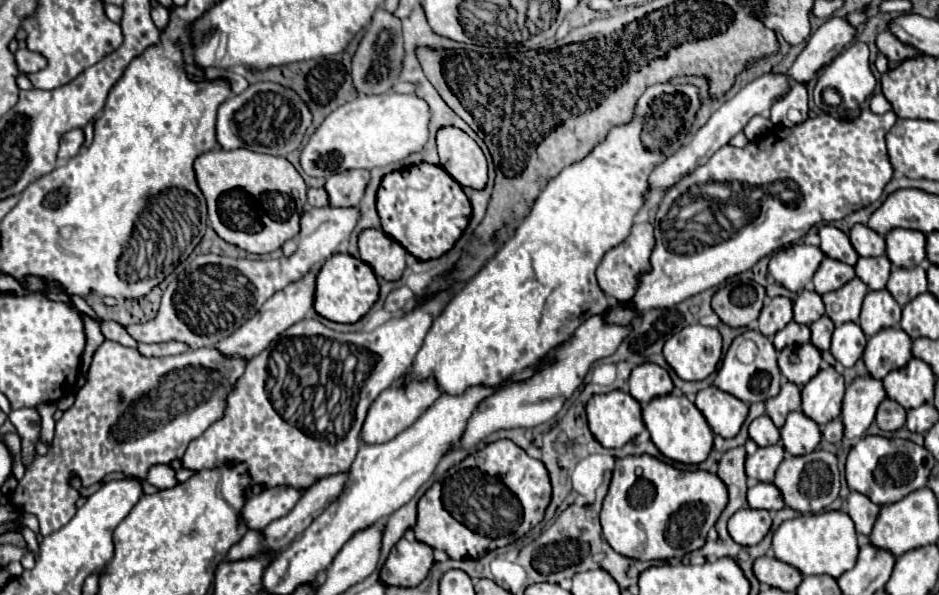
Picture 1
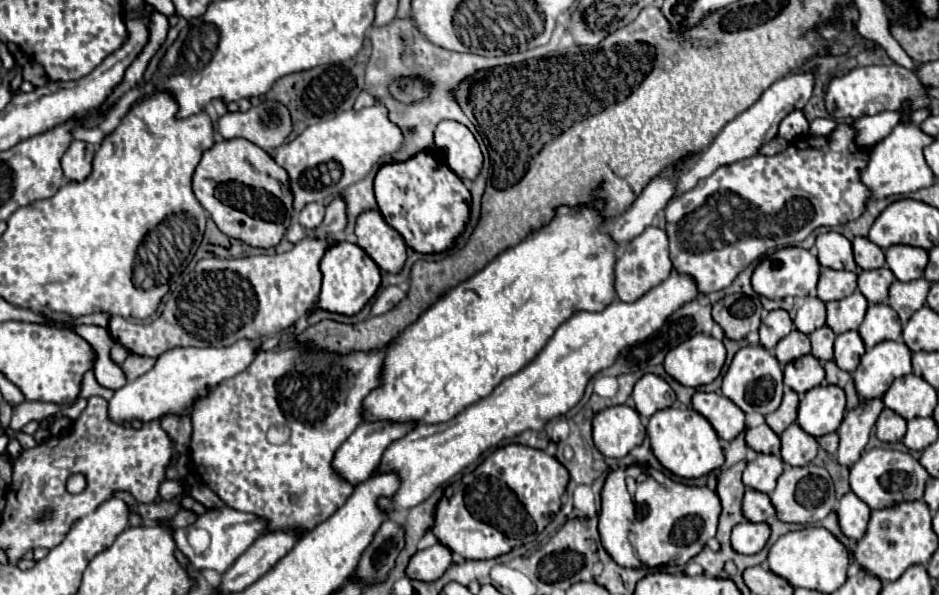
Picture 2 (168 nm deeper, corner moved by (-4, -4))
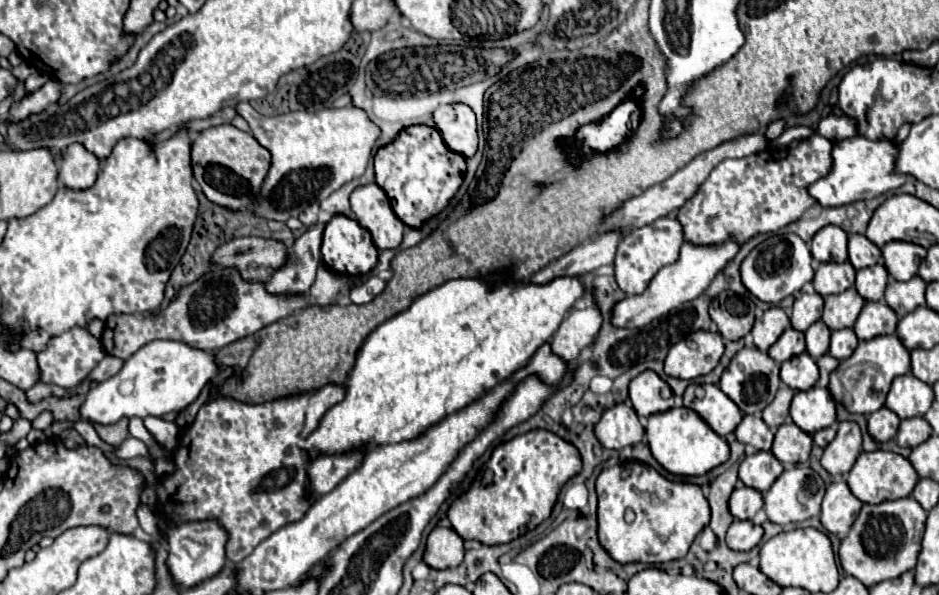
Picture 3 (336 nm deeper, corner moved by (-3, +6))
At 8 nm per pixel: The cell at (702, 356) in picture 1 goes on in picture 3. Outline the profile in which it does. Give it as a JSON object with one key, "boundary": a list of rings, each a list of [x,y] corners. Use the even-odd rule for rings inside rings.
{"boundary":[[[697,330],[677,342],[667,358],[665,372],[675,378],[693,380],[697,376],[709,374],[723,354],[723,338],[719,332]]]}

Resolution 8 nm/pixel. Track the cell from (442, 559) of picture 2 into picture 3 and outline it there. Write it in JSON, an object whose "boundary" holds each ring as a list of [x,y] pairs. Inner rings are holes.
{"boundary":[[[433,528],[427,536],[427,546],[423,552],[423,564],[435,570],[445,570],[459,566],[463,560],[463,540],[453,528]]]}

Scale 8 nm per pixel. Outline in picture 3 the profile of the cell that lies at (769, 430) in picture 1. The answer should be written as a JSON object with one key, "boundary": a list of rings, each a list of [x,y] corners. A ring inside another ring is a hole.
{"boundary":[[[745,414],[741,424],[735,428],[735,438],[743,444],[751,444],[757,450],[771,450],[773,444],[773,430],[765,424],[761,416]]]}

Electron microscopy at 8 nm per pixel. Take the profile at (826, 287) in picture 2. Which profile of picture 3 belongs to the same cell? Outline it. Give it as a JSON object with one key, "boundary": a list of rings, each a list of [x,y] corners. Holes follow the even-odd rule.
{"boundary":[[[849,262],[819,264],[813,278],[813,286],[821,296],[845,292],[847,288],[853,286],[853,282],[855,282],[855,268]]]}

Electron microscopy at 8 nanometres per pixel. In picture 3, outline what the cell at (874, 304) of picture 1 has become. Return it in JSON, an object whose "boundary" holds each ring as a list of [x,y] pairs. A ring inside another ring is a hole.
{"boundary":[[[867,302],[853,326],[859,340],[871,340],[897,330],[897,316],[885,302]]]}

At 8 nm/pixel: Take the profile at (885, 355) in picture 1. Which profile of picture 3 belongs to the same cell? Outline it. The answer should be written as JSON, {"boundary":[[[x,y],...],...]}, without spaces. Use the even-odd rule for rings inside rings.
{"boundary":[[[897,334],[875,336],[871,340],[859,342],[855,352],[847,360],[841,360],[839,368],[831,374],[829,390],[835,396],[835,402],[845,404],[849,412],[871,414],[885,404],[893,378],[907,374],[909,370],[911,370],[911,360],[903,340]]]}

